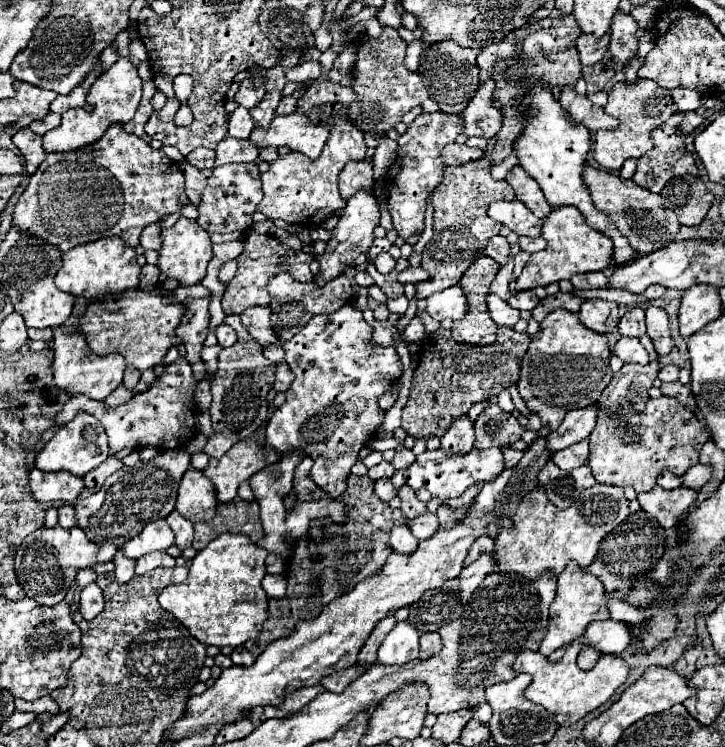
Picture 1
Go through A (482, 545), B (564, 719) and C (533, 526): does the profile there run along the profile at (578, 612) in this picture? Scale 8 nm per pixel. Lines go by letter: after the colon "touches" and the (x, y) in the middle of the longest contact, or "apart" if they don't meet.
A: apart
B: touches (542, 654)
C: touches (567, 564)

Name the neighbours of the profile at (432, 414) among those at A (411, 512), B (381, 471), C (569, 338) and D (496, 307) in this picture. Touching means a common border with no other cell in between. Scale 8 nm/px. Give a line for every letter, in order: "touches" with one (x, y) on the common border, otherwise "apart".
A: apart
B: apart
C: touches (521, 360)
D: touches (506, 327)

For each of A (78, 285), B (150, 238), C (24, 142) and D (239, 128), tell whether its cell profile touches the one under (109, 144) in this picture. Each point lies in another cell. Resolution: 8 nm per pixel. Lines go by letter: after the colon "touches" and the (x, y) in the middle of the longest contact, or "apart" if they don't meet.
A: touches (101, 238)
B: touches (141, 231)
C: touches (39, 165)
D: apart

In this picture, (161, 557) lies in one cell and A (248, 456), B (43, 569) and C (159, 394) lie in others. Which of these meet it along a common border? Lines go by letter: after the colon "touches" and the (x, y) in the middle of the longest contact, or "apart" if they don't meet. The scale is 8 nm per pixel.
A: apart
B: apart
C: apart

